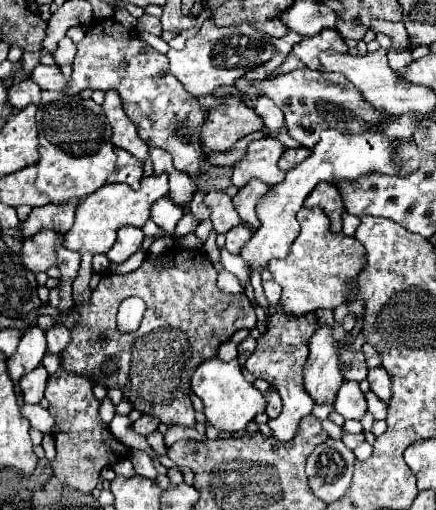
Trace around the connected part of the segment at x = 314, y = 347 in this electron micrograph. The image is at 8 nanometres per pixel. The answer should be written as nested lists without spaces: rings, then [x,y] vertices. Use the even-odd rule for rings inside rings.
[[[319,326],[317,332],[309,340],[309,364],[305,366],[305,390],[313,396],[315,402],[325,404],[325,402],[335,402],[337,390],[343,384],[343,374],[341,374],[341,364],[339,364],[339,342],[333,338],[331,326]]]

